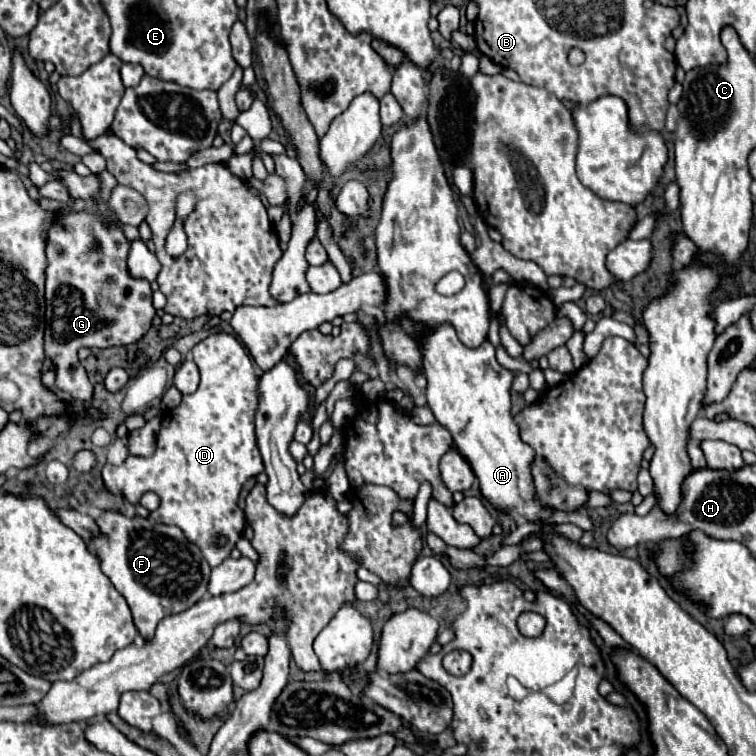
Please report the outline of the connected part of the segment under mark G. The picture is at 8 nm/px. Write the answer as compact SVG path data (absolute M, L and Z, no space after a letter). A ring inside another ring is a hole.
M60 212L48 230L46 242L46 334L44 350L56 366L56 388L78 402L90 402L94 384L88 380L76 352L82 346L126 346L140 340L152 326L156 310L152 306L152 288L148 280L130 276L126 258L130 242L116 226L106 226L92 212Z

